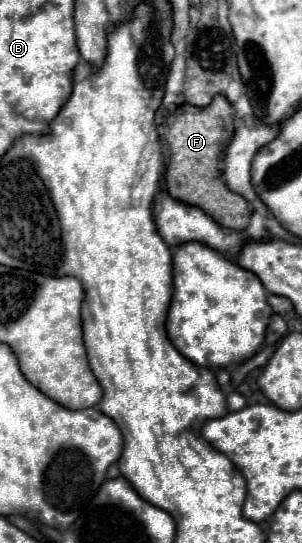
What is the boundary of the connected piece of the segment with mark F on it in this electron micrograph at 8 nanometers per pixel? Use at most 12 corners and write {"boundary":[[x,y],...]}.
{"boundary":[[224,96],[180,106],[164,136],[166,190],[244,232],[248,202],[218,172]]}

